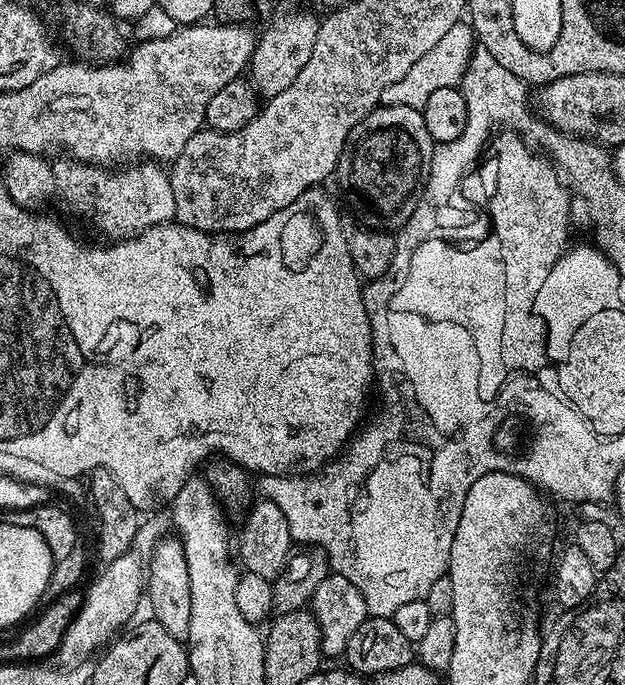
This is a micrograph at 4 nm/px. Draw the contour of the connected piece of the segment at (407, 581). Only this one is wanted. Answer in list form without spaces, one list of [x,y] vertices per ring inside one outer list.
[[[384,280],[367,281],[363,285],[364,301],[372,327],[372,370],[374,384],[380,387],[380,409],[372,416],[372,421],[365,423],[349,439],[339,457],[327,465],[319,474],[291,476],[274,476],[267,481],[267,499],[272,500],[286,514],[286,522],[290,526],[293,541],[300,546],[315,546],[321,548],[328,556],[328,566],[332,572],[342,574],[342,578],[350,578],[354,586],[366,598],[369,617],[392,617],[394,610],[406,602],[414,602],[427,597],[430,586],[438,582],[438,578],[446,575],[450,562],[450,546],[456,537],[458,522],[462,518],[462,506],[466,502],[466,494],[470,494],[470,486],[478,482],[478,478],[487,472],[504,470],[509,467],[503,451],[496,447],[496,434],[505,424],[502,416],[496,416],[496,392],[488,392],[492,396],[492,404],[488,400],[480,400],[484,396],[484,376],[492,376],[496,380],[496,356],[504,352],[504,340],[496,336],[496,352],[492,348],[484,348],[484,340],[468,328],[468,324],[456,324],[456,320],[436,320],[436,316],[424,316],[424,312],[404,312],[404,308],[396,308],[396,296],[404,292],[404,284],[400,288],[392,288],[392,284],[384,284]]]

